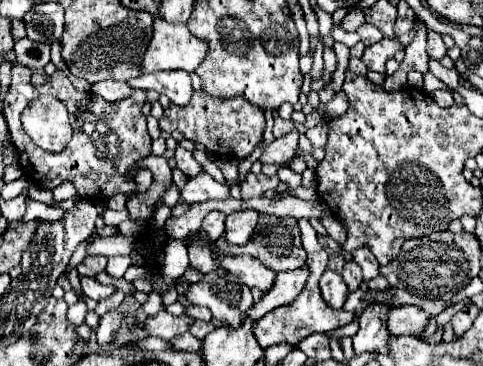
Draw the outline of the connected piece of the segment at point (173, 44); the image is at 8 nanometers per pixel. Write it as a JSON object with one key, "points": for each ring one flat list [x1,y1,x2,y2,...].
{"points":[[156,16,154,36,144,54,142,72,158,72,158,70,194,72,204,60,206,50,208,42,196,38,186,24,174,24]]}

